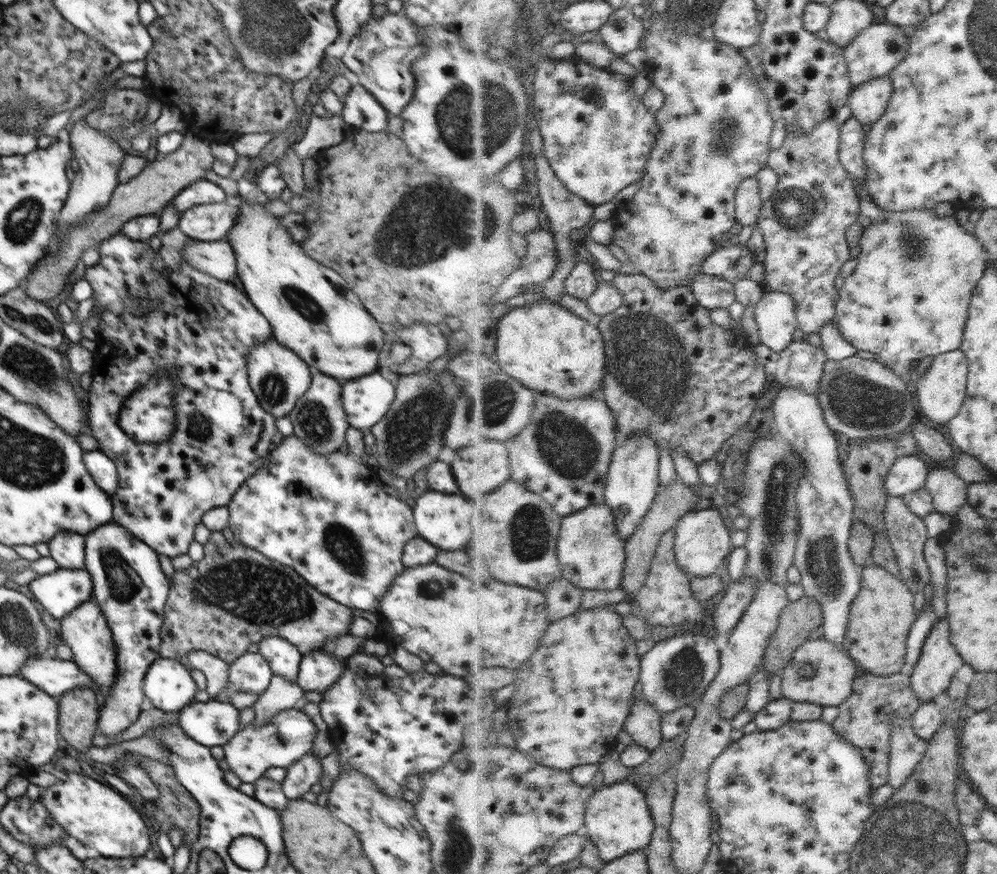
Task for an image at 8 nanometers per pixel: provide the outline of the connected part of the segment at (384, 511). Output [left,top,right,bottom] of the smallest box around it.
[227,426,417,613]

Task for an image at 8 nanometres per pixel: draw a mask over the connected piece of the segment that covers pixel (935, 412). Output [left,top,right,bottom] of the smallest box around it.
[914,349,968,424]

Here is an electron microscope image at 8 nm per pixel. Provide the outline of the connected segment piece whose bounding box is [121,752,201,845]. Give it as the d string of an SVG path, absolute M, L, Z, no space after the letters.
M125 752L125 758L123 758L122 765L131 763L132 765L139 765L145 774L158 786L159 799L156 802L158 808L154 808L154 802L152 802L152 812L156 816L156 822L158 822L161 829L164 831L170 831L173 828L178 828L178 830L184 830L183 842L187 845L192 845L196 842L199 835L199 820L200 820L200 808L196 803L196 800L190 795L190 791L186 790L176 776L174 775L173 769L166 766L158 760L152 760L148 756L142 756L142 754L136 754L132 752Z

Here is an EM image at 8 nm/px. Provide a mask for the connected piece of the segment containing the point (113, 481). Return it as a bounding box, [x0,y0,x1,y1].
[82,449,120,495]

